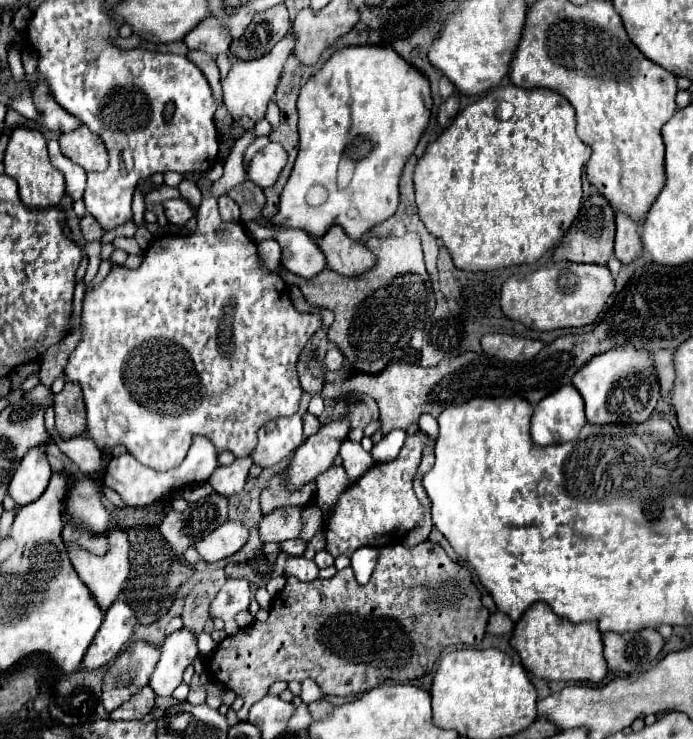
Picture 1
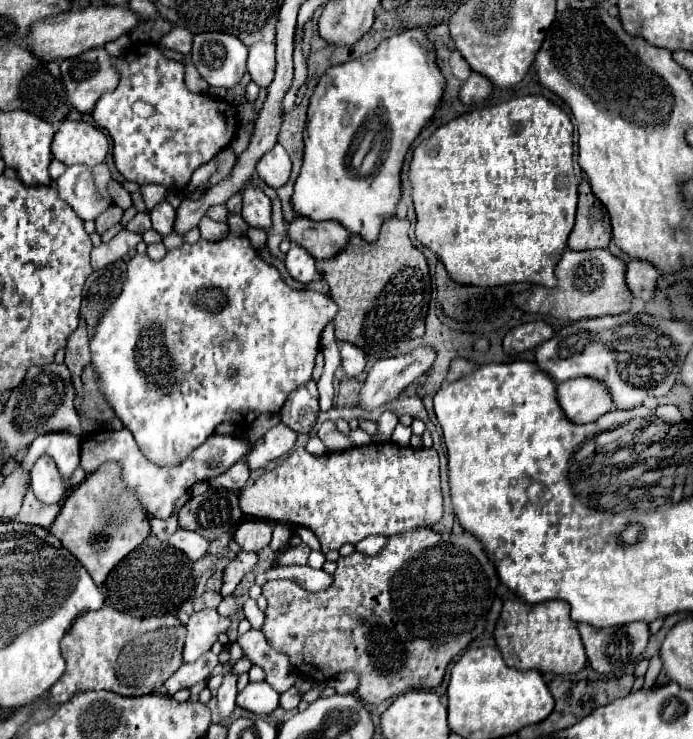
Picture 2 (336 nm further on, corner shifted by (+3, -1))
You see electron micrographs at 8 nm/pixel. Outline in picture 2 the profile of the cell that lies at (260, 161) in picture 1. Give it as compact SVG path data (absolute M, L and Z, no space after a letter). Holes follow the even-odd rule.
M276 144L270 152L266 152L258 166L256 166L256 172L258 172L258 178L262 178L270 188L280 188L288 182L290 178L290 156L288 152Z

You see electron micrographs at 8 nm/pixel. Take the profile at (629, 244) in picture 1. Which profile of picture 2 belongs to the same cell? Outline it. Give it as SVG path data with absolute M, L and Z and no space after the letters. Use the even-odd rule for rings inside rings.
M630 260L628 270L626 270L626 282L634 298L640 298L644 302L654 298L656 292L656 282L658 282L660 272L650 264L642 260Z

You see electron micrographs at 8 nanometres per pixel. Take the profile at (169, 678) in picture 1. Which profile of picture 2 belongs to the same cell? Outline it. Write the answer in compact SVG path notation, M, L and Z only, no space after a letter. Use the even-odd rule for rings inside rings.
M216 610L194 612L186 624L186 646L184 646L184 662L194 662L198 656L208 652L212 644L218 640L222 632L230 628L230 618L220 616Z

